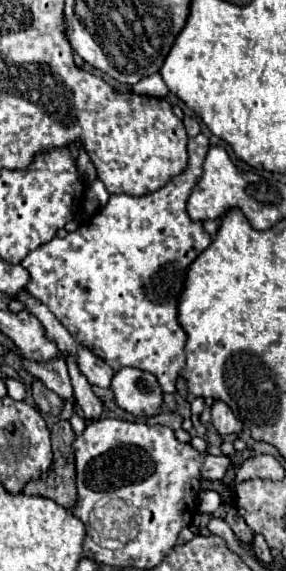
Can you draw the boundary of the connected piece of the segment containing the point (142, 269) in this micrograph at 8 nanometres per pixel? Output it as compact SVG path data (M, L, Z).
M202 133L190 139L190 163L186 171L174 177L166 187L140 197L110 195L110 201L102 209L102 213L94 215L88 223L80 225L78 231L68 233L64 239L56 237L54 241L38 247L20 263L30 273L26 291L34 299L42 301L80 345L90 349L96 357L104 359L110 367L114 367L114 371L128 365L150 371L158 379L162 393L176 391L178 371L184 367L186 361L186 335L176 319L184 273L188 265L210 245L210 237L204 233L202 223L190 221L186 213L186 201L198 177L202 175L202 161L208 153L208 147L208 139Z

